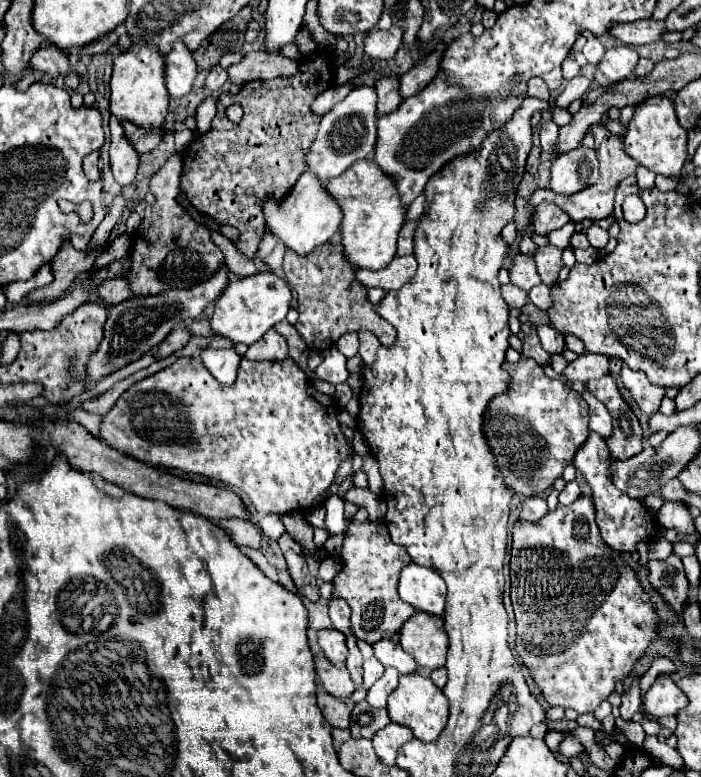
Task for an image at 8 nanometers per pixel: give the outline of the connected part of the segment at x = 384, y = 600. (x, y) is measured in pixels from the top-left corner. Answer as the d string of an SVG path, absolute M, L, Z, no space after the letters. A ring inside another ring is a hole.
M371 520L349 522L339 556L341 570L333 580L331 598L343 598L351 606L351 632L367 644L373 644L381 638L389 638L403 626L407 618L415 614L415 608L403 602L397 594L401 568L413 562L411 556L403 546L391 542L385 524Z

